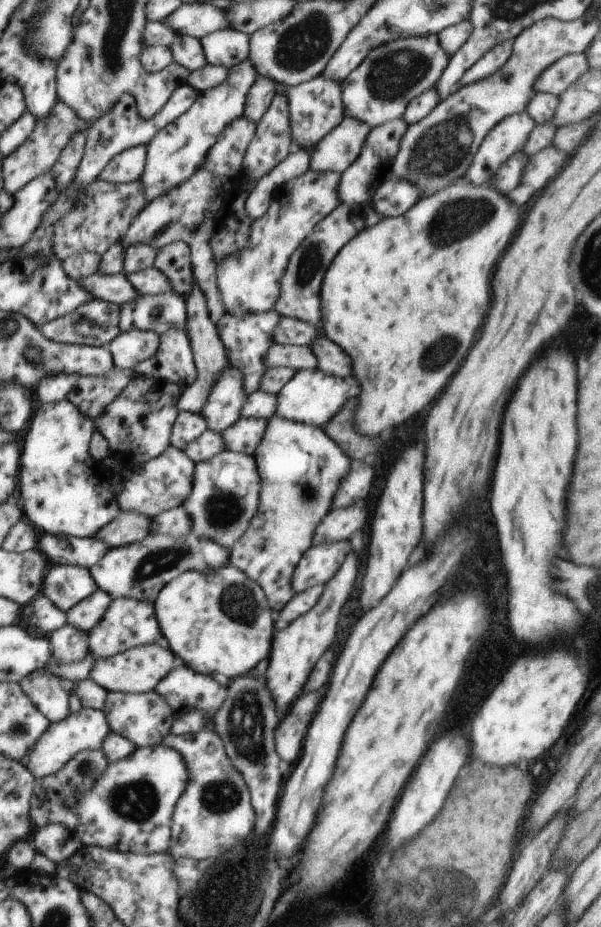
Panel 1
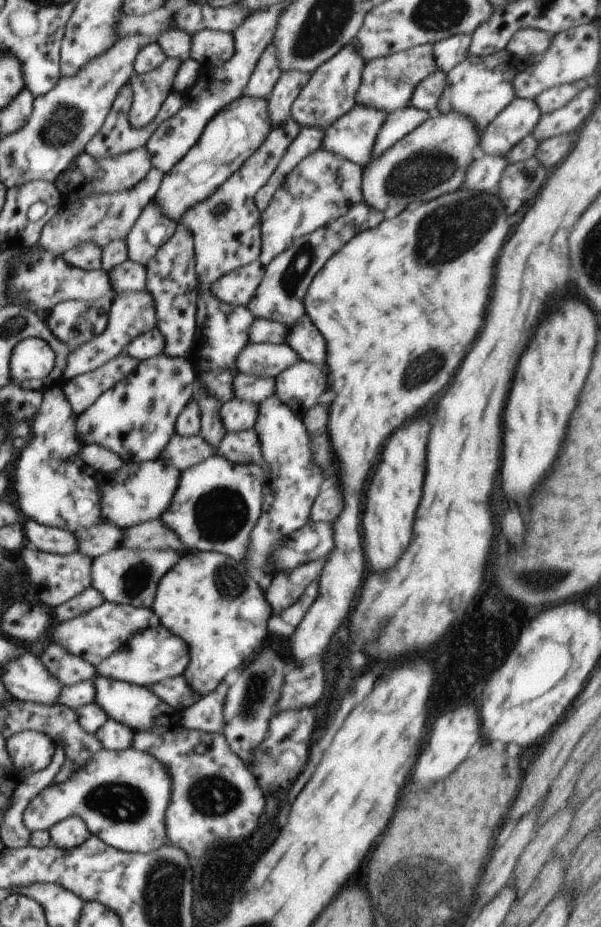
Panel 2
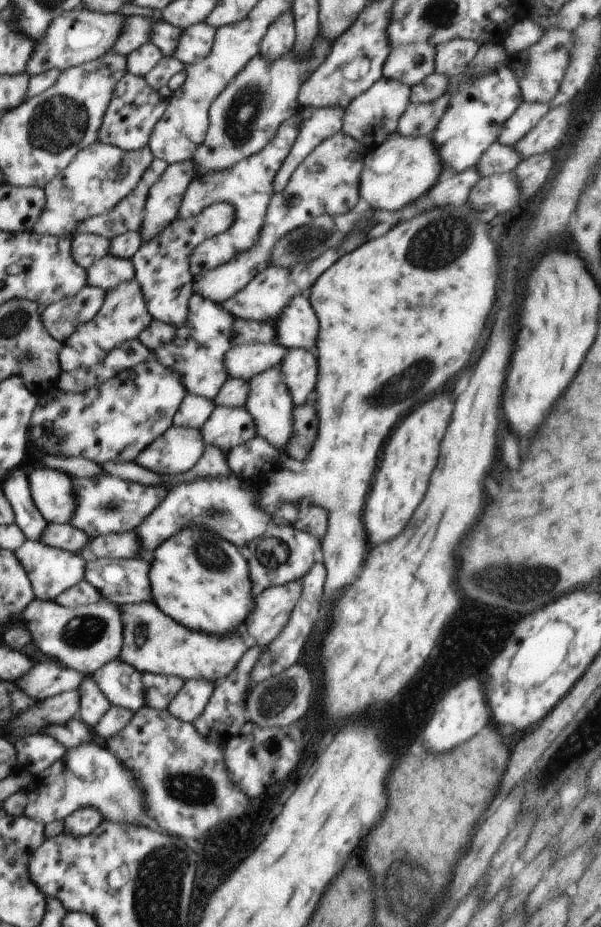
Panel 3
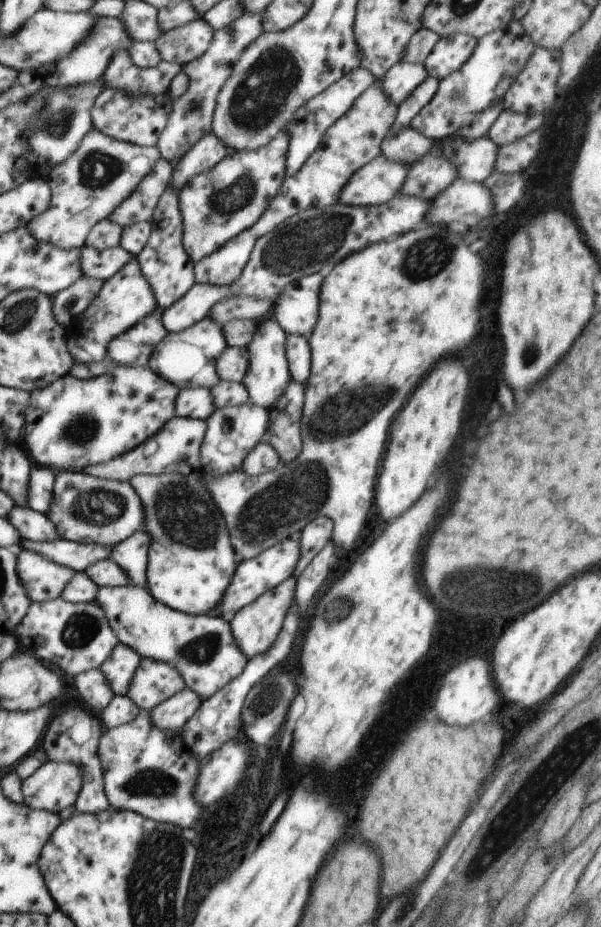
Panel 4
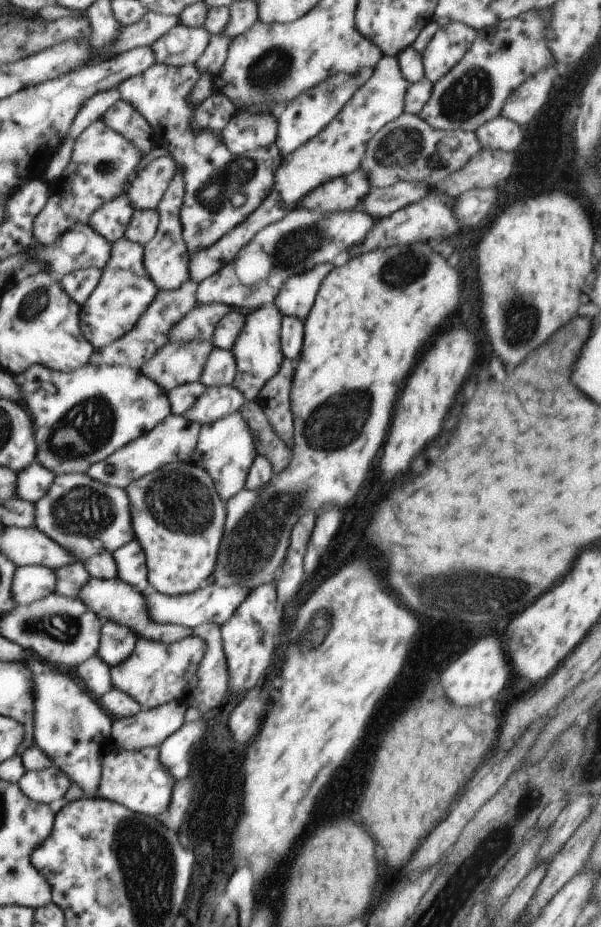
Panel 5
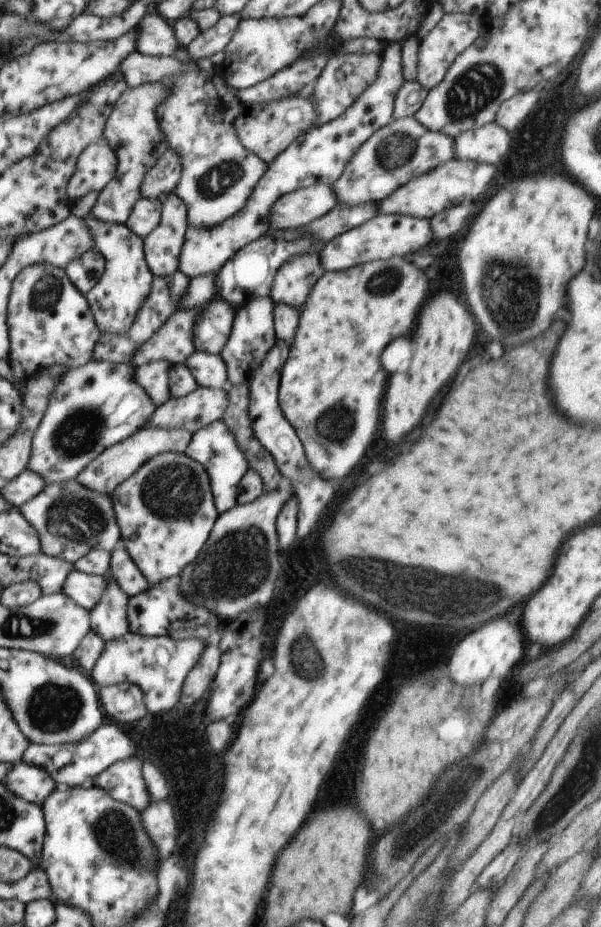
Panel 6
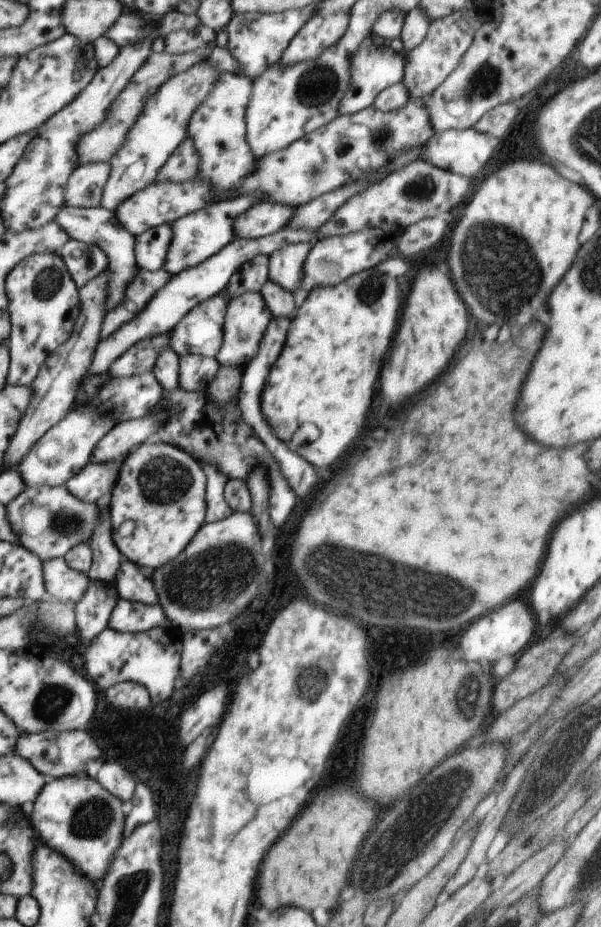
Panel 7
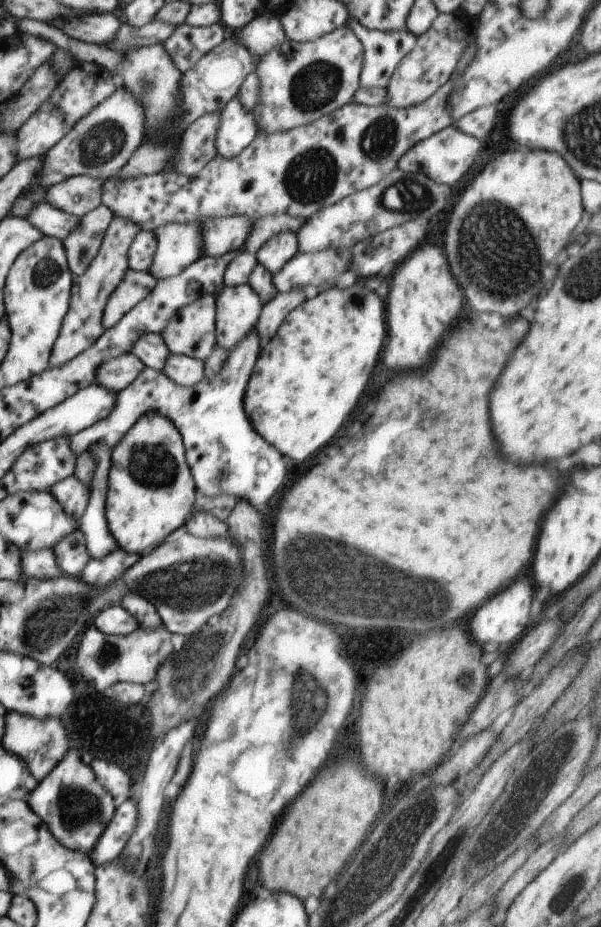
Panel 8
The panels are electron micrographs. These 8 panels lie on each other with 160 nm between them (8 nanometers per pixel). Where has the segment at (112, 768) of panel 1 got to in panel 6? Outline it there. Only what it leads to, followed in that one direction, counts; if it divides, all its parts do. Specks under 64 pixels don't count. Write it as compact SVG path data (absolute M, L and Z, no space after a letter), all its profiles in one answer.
M23 760L15 763L1 783L18 798L41 805L56 788L53 778L42 768Z

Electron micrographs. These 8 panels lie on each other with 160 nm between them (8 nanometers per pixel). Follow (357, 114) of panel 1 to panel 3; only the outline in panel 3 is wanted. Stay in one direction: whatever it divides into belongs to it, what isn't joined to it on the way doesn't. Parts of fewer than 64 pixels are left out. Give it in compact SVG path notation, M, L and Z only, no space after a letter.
M429 42L410 43L391 50L383 76L401 80L411 88L435 72L435 46Z

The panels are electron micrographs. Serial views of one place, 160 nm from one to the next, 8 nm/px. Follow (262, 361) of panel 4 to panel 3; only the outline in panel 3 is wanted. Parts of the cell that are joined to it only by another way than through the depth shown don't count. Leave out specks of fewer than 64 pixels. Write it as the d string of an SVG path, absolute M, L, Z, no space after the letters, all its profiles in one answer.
M281 365L267 368L249 380L249 395L245 407L254 419L257 436L268 439L281 453L282 450L286 452L285 446L292 434L295 404L288 386L283 381Z

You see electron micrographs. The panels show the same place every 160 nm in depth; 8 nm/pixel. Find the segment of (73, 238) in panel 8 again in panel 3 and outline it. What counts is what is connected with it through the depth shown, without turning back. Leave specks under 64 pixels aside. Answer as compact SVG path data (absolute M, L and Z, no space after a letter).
M84 285L75 295L50 303L41 309L43 328L62 343L77 326L96 316L104 297L103 288Z

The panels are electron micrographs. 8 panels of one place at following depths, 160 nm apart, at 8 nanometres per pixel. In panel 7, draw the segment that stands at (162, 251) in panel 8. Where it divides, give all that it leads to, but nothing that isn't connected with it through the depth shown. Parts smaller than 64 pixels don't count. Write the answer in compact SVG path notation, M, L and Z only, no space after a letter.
M241 195L235 199L218 201L214 205L208 205L205 209L187 214L171 223L173 232L168 252L162 269L172 276L183 270L203 263L213 254L219 253L229 242L237 237L233 233L233 220L241 216L252 205L260 202L259 195Z

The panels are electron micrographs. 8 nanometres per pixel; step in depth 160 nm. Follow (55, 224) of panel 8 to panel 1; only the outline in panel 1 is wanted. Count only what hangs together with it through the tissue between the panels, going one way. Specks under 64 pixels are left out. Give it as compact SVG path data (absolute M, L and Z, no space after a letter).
M174 294L139 295L134 302L126 302L120 306L118 325L121 332L131 329L151 331L155 334L166 332L170 326L186 324L186 304Z

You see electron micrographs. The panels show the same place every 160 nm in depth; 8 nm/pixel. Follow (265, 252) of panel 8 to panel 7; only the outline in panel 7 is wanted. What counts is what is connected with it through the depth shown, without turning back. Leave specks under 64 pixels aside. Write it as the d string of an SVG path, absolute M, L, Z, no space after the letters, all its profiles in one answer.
M286 243L273 254L269 254L269 279L293 294L299 287L302 265L312 247L310 243Z

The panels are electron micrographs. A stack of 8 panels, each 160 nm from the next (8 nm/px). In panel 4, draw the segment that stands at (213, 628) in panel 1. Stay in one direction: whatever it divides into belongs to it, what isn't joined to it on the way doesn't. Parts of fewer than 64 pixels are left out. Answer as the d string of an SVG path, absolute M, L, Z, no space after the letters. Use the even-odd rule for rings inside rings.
M198 472L188 476L163 473L156 476L137 475L129 481L142 500L146 514L144 527L152 536L152 544L148 550L148 590L154 600L158 598L166 606L186 614L208 614L208 612L214 614L212 610L218 608L220 600L226 596L226 588L229 588L238 564L236 552L226 530L224 516L200 478ZM186 687L150 710L150 722L160 730L181 731L198 712L201 704L202 698Z

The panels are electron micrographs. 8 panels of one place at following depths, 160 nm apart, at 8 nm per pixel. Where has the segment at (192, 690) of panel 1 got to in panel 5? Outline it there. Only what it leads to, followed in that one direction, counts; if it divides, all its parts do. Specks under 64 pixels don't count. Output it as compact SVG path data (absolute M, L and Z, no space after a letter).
M187 636L173 643L159 643L140 637L125 661L109 667L114 688L129 694L146 709L156 709L172 701L180 702L191 692L195 672L206 652L206 641Z

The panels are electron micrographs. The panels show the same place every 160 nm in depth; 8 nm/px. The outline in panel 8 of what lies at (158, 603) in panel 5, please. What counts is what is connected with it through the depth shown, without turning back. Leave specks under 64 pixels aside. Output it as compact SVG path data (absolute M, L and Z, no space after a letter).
M120 603L108 605L97 614L93 624L100 632L107 635L125 635L140 627Z

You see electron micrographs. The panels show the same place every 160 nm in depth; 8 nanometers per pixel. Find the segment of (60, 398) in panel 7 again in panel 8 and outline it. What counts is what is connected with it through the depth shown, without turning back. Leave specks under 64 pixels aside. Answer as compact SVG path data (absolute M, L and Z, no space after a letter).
M114 217L111 220L94 260L80 276L73 277L74 284L71 288L69 309L63 318L58 338L54 343L49 366L65 365L80 352L83 353L87 348L90 348L104 334L102 317L106 301L109 300L110 293L114 292L129 269L127 252L134 237L140 231L142 231L141 226L130 219Z

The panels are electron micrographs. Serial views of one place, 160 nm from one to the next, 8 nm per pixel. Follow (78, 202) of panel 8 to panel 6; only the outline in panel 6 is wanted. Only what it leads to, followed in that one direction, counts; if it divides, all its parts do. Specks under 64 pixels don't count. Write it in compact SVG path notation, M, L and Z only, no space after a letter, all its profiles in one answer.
M102 136L90 143L78 157L77 167L67 184L71 204L90 192L101 190L114 178L117 169L115 152Z

